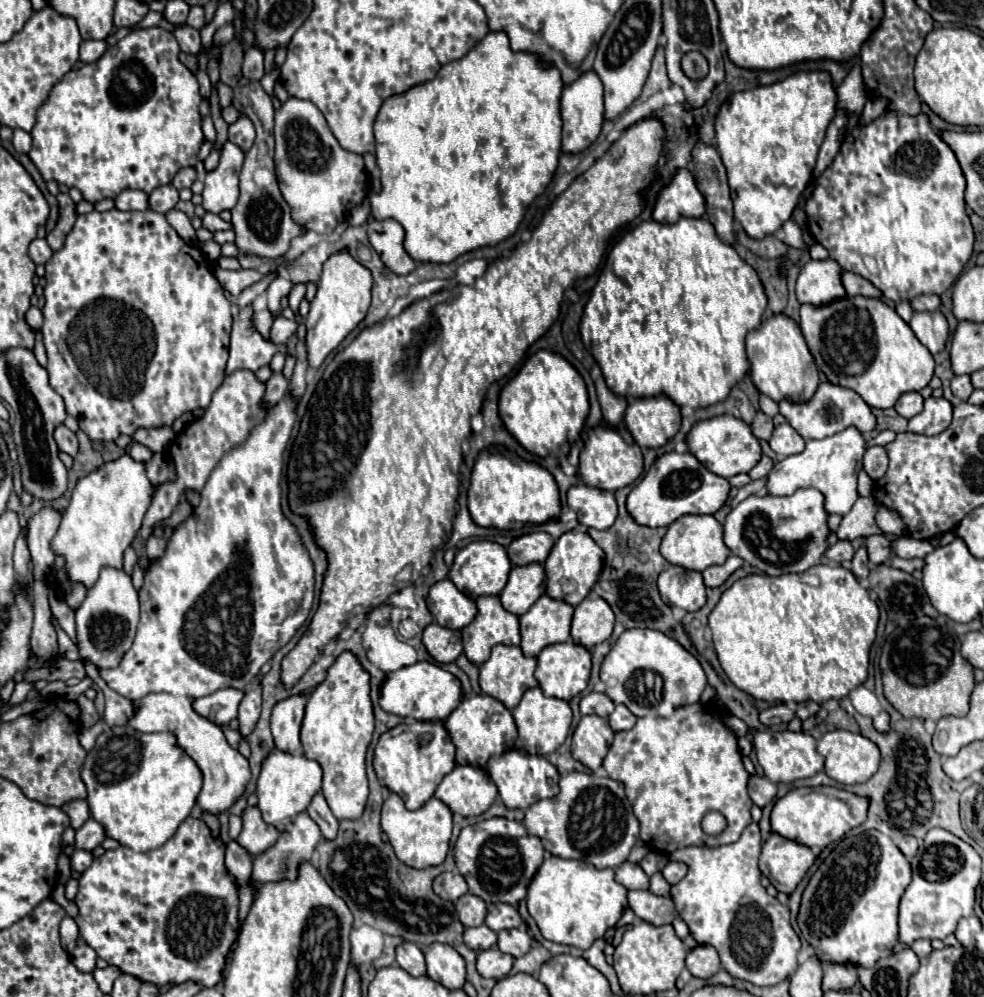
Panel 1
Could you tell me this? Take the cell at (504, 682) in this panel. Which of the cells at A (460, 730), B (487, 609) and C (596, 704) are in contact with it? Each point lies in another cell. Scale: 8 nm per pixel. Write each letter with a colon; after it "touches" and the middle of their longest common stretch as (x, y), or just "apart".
A: touches (497, 700)
B: touches (494, 646)
C: apart

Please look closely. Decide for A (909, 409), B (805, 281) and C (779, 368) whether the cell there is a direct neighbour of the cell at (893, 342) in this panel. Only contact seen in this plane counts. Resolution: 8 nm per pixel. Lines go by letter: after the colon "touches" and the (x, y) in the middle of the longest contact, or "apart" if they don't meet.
A: touches (902, 394)
B: touches (825, 303)
C: touches (808, 346)

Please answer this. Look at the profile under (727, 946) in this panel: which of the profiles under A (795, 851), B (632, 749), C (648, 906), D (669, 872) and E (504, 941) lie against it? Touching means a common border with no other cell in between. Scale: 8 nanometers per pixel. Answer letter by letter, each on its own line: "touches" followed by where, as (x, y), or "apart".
A: touches (758, 858)
B: touches (710, 846)
C: touches (674, 905)
D: touches (685, 873)
E: apart

